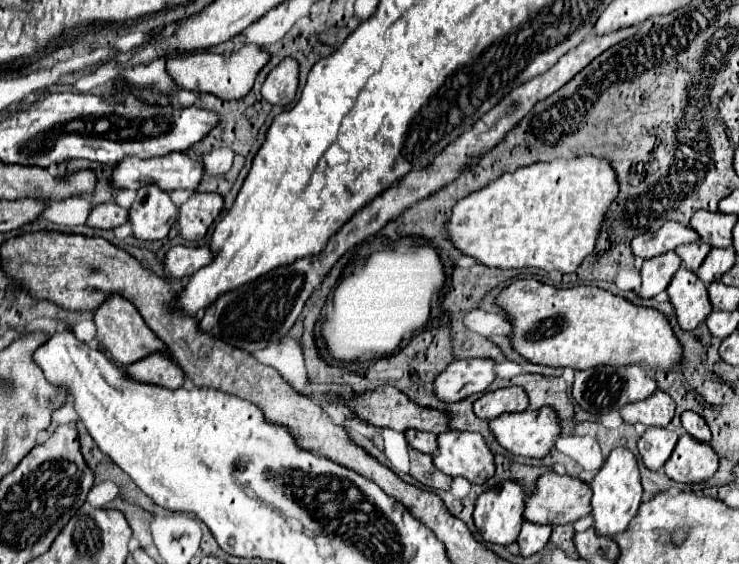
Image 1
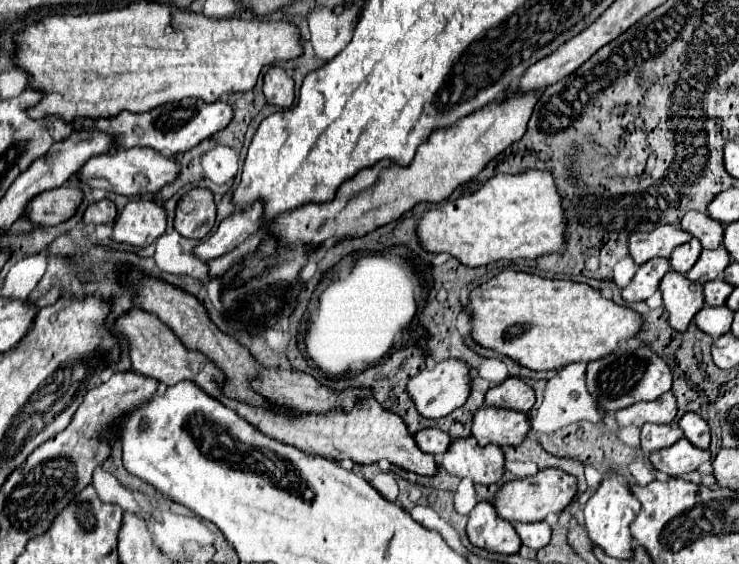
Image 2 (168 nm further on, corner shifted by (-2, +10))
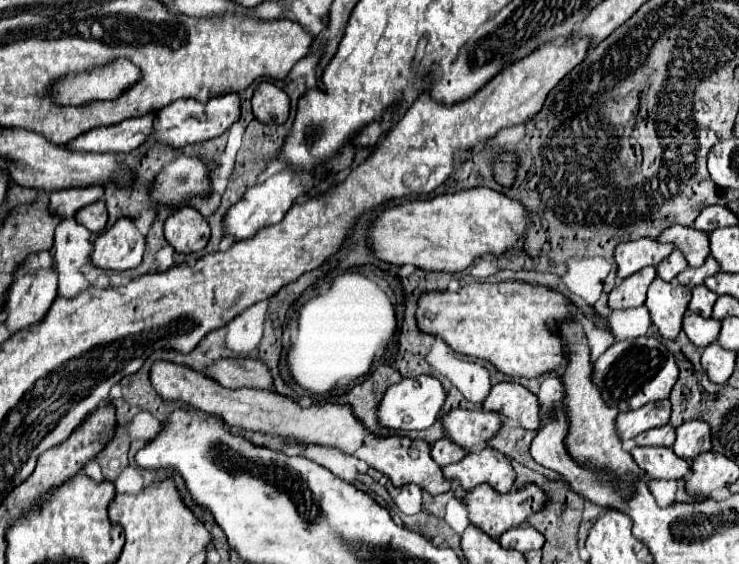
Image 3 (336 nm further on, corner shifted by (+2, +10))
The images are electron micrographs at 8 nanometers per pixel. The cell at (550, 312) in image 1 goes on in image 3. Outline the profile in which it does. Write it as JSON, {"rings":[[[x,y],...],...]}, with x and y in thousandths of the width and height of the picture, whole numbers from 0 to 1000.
{"rings":[[[632,502],[621,516],[578,516],[570,520],[564,534],[564,580],[570,590],[597,598],[616,626],[645,633],[667,644],[667,651],[691,668],[729,668],[751,651],[765,651],[767,633],[754,598],[751,562],[775,562],[767,551],[767,530],[740,509],[727,509],[716,502]]]}

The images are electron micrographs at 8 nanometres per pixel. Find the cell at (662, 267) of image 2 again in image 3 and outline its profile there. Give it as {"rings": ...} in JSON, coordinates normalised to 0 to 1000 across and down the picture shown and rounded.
{"rings":[[[867,477],[865,484],[848,491],[840,498],[838,509],[832,509],[824,520],[824,548],[854,548],[867,544],[873,537],[873,520],[881,498],[886,495],[886,477]]]}

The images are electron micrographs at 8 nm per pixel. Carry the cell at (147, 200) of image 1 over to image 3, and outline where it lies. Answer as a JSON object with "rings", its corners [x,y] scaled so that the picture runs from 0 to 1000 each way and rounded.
{"rings":[[[166,385],[129,424],[123,470],[145,480],[172,480],[191,466],[194,445],[196,420],[177,388]]]}

